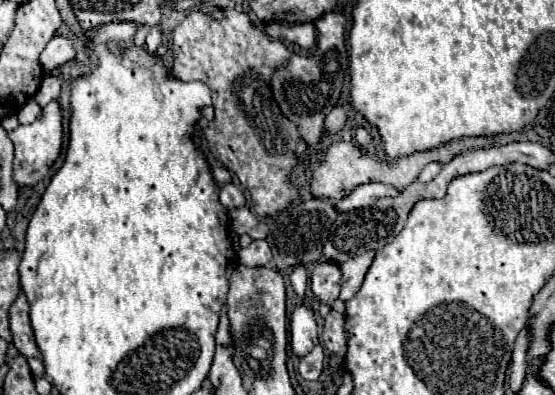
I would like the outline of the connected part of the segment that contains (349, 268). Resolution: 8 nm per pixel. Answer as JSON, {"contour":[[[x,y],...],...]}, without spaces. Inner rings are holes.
{"contour":[[[367,251],[365,255],[359,255],[357,259],[351,259],[347,263],[341,265],[341,273],[343,273],[343,283],[341,283],[341,301],[349,301],[361,287],[365,273],[369,271],[371,263],[373,263],[375,251]]]}

